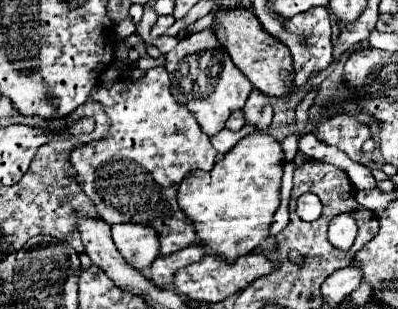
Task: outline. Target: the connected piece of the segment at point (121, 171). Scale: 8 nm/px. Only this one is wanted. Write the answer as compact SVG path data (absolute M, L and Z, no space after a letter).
M156 66L146 70L144 76L136 82L130 78L122 78L114 82L110 88L96 86L90 98L100 100L106 114L112 120L110 136L100 142L90 142L86 146L78 146L70 154L70 162L78 172L78 178L84 182L84 192L96 202L96 210L108 224L118 222L138 222L146 226L154 226L160 232L160 254L178 252L198 240L192 220L184 214L184 210L176 202L178 186L184 176L192 170L212 170L216 164L216 150L210 144L210 138L200 132L196 118L186 110L186 106L176 104L170 94L170 76L164 66Z

